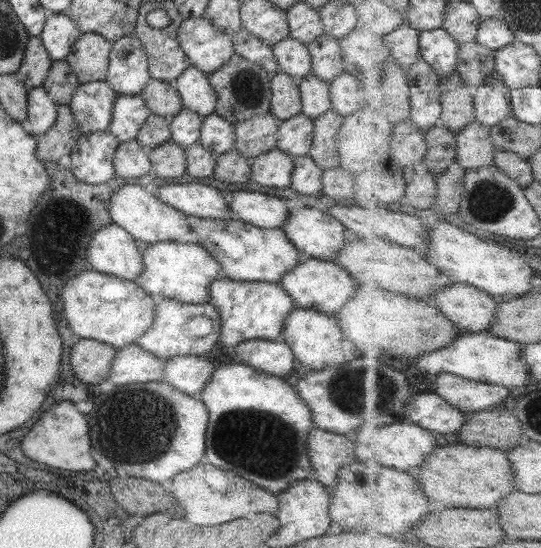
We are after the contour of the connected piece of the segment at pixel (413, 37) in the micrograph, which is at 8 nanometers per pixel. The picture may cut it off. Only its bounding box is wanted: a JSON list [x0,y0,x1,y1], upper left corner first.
[384,23,421,68]

